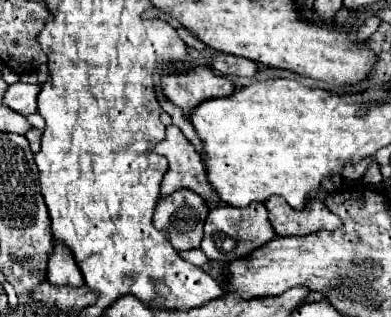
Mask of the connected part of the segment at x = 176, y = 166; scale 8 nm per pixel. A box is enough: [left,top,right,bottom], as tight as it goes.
[155,126,217,208]

